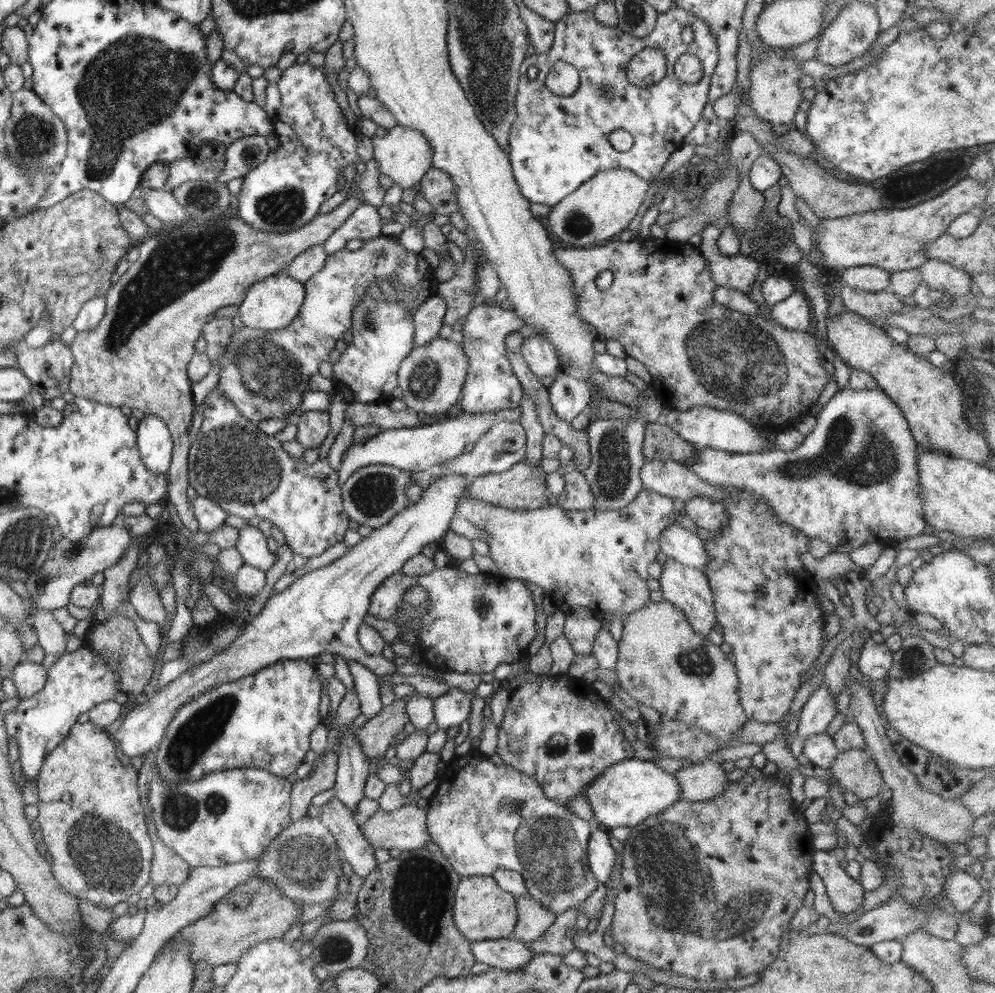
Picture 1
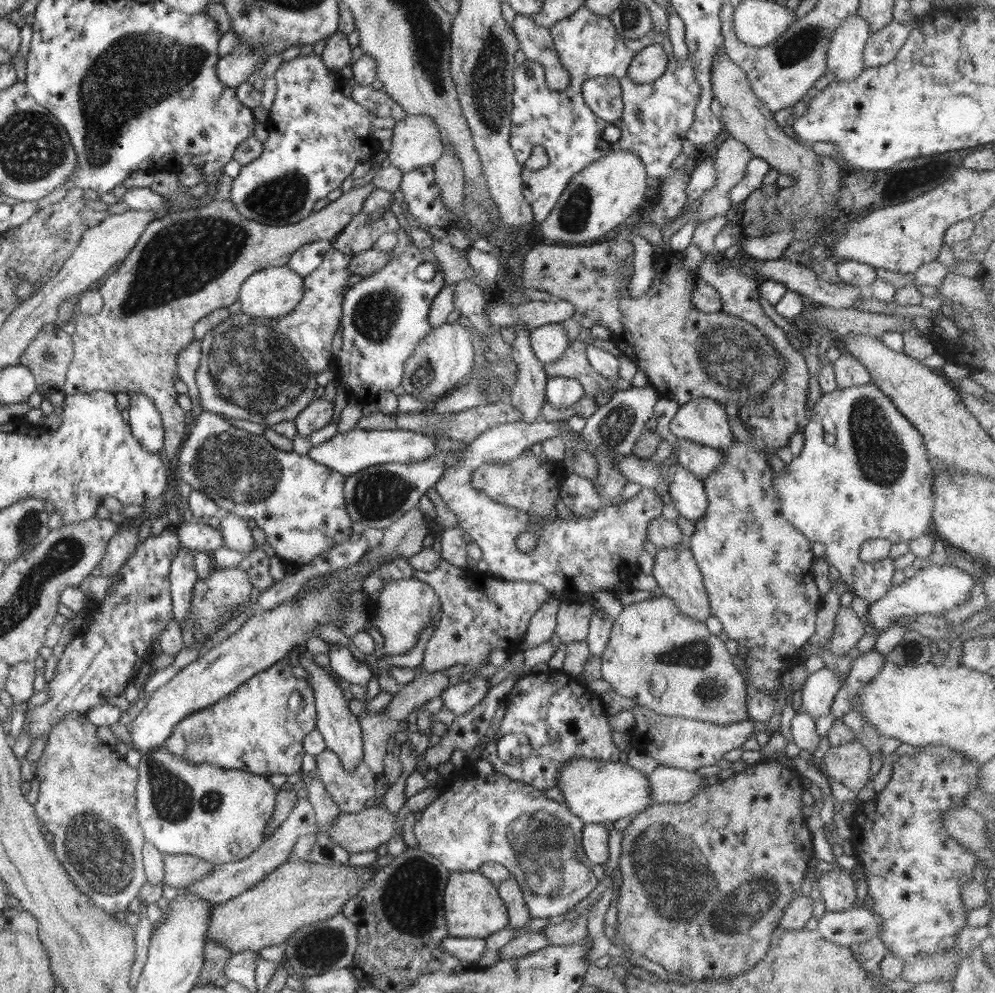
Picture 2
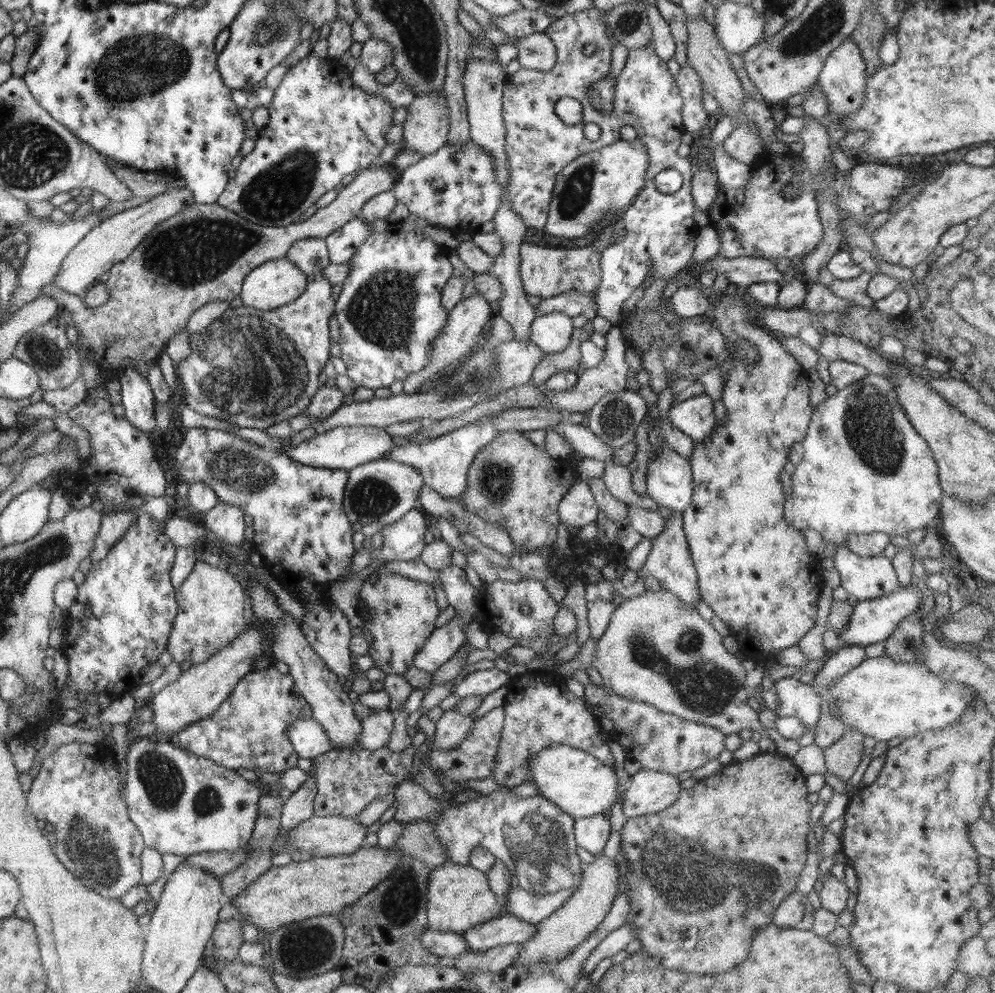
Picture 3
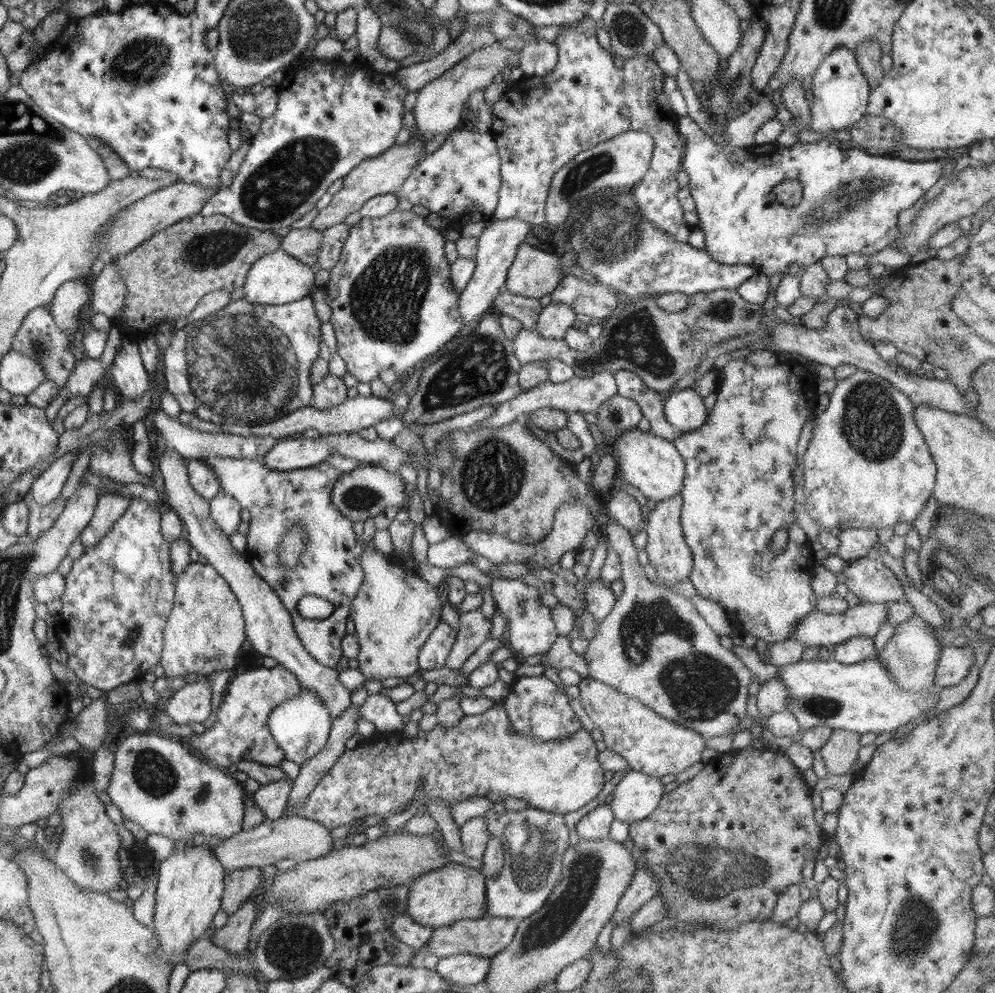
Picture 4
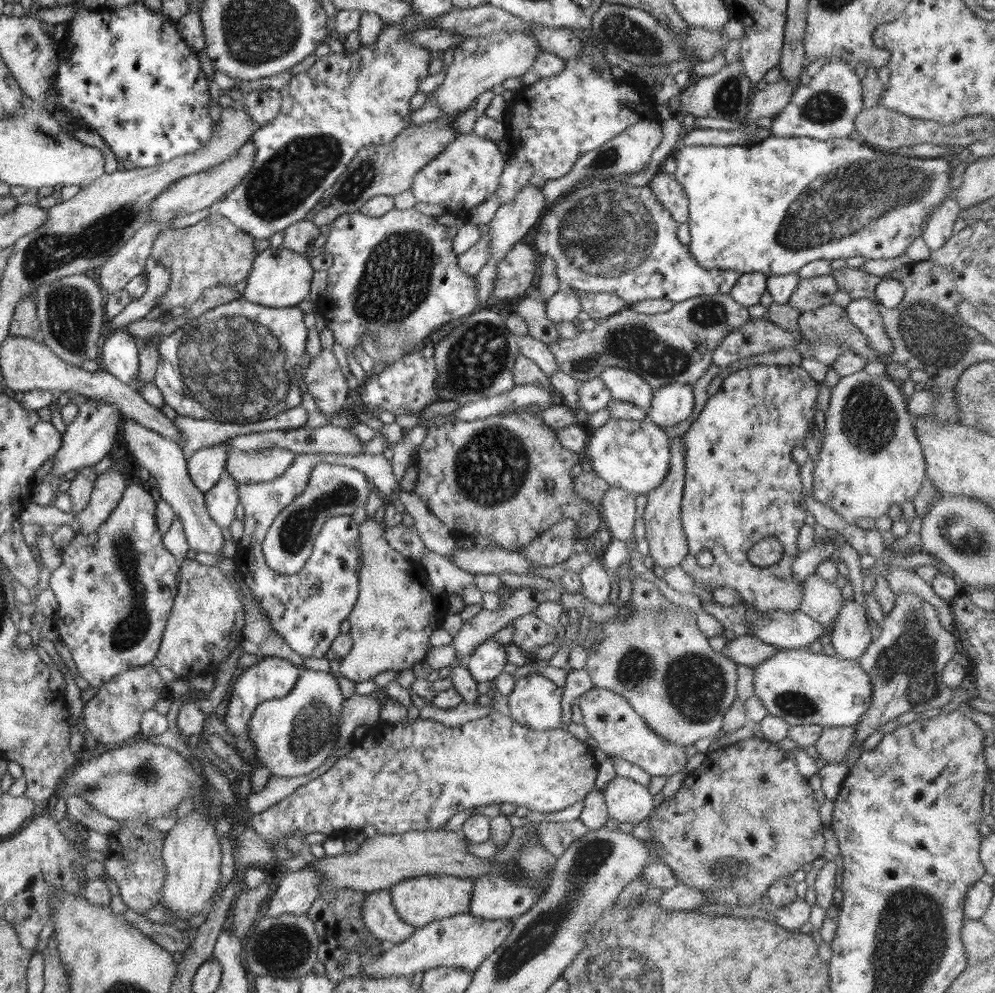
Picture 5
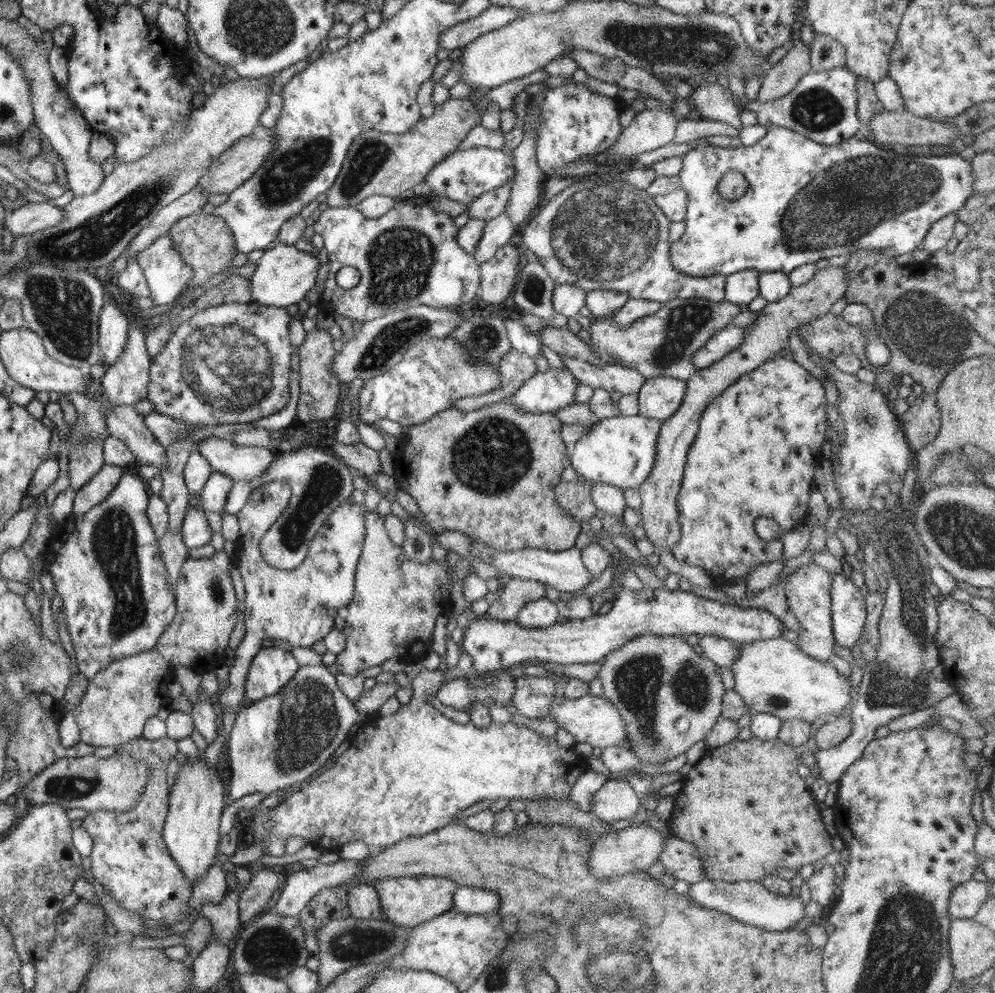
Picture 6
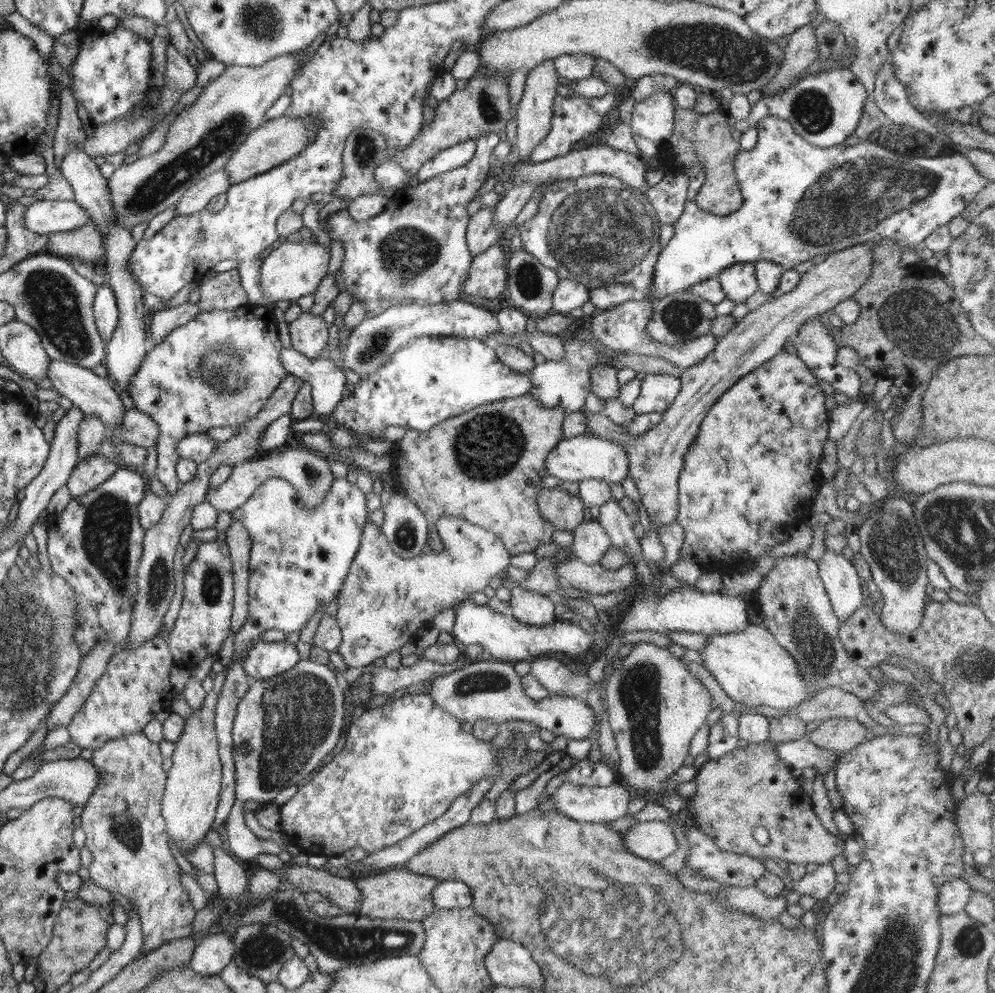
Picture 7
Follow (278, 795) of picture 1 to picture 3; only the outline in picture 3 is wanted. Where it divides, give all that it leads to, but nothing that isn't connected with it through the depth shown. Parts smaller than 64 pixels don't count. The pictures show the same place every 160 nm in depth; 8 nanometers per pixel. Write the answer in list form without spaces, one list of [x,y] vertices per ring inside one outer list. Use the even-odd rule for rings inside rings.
[[[139,737],[132,741],[127,750],[127,757],[125,758],[128,764],[128,771],[126,774],[126,787],[124,798],[128,807],[128,814],[130,820],[136,825],[136,828],[143,836],[143,843],[148,848],[155,848],[162,854],[168,852],[170,854],[178,854],[183,856],[193,855],[201,852],[220,852],[220,851],[237,851],[244,849],[251,839],[252,831],[254,830],[255,820],[258,814],[258,803],[261,797],[259,784],[249,782],[242,778],[238,772],[223,768],[216,764],[213,760],[201,756],[193,755],[186,752],[180,747],[176,747],[171,743],[160,743],[154,738]]]

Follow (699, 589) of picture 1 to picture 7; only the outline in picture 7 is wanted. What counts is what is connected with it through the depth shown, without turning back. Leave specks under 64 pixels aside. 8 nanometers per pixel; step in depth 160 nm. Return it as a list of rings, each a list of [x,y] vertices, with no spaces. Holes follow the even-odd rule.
[[[868,241],[828,254],[823,262],[801,275],[799,283],[792,291],[772,298],[770,302],[740,319],[717,340],[714,350],[704,360],[682,369],[679,393],[663,413],[662,420],[643,435],[627,433],[623,426],[612,422],[602,412],[585,411],[589,434],[614,440],[627,452],[629,474],[652,522],[662,527],[677,521],[678,479],[684,466],[683,456],[692,440],[697,437],[709,408],[744,375],[776,356],[808,319],[832,311],[838,303],[852,298],[870,276],[873,243],[874,241]]]

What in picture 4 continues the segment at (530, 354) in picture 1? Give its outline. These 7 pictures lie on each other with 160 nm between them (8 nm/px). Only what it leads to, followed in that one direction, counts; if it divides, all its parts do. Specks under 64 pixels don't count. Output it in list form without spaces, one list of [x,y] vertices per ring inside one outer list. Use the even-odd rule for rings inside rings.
[[[551,301],[546,307],[541,307],[536,331],[544,338],[562,340],[564,333],[578,322],[576,315],[567,304]]]

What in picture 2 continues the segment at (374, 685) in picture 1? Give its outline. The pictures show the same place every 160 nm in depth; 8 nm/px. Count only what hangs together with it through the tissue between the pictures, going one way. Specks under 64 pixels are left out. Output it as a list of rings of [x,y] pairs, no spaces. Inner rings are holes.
[[[329,643],[328,658],[332,672],[350,684],[359,684],[366,687],[372,680],[373,670],[366,663],[358,661],[348,647]]]

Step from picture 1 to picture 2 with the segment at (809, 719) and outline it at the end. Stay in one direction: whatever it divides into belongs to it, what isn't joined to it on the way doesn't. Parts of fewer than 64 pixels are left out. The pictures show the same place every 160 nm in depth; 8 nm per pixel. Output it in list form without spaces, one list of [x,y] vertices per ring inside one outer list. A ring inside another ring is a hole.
[[[829,668],[810,673],[801,687],[805,712],[814,720],[830,714],[834,697],[841,685],[841,678]]]

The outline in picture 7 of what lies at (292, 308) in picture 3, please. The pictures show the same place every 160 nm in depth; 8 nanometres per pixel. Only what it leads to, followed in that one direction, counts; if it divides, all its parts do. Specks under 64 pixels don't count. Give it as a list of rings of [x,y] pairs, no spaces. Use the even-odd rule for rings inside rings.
[[[244,305],[234,310],[218,310],[218,311],[201,311],[192,320],[186,324],[176,327],[166,338],[162,339],[157,345],[150,345],[150,350],[146,353],[143,363],[138,367],[138,370],[133,374],[127,392],[130,398],[134,401],[134,406],[140,412],[149,414],[153,421],[156,422],[159,428],[157,446],[157,467],[155,476],[163,484],[167,490],[167,499],[172,498],[174,494],[178,494],[178,488],[181,483],[176,472],[176,463],[181,459],[179,452],[176,450],[176,445],[179,440],[185,436],[195,435],[198,433],[206,433],[209,428],[218,426],[236,426],[236,424],[243,425],[251,418],[255,418],[256,414],[262,410],[270,398],[270,395],[276,390],[276,387],[288,376],[287,370],[284,370],[281,360],[279,359],[279,352],[282,348],[282,343],[278,339],[278,322],[276,321],[273,311],[268,310],[265,306]]]

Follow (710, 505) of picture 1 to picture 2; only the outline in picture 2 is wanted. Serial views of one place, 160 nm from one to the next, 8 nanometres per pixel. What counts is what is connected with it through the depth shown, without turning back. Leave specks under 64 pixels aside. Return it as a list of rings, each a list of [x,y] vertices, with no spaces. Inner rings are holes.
[[[672,461],[668,464],[667,470],[671,475],[668,494],[680,516],[693,522],[702,520],[708,507],[708,495],[703,481],[696,478],[687,468]]]

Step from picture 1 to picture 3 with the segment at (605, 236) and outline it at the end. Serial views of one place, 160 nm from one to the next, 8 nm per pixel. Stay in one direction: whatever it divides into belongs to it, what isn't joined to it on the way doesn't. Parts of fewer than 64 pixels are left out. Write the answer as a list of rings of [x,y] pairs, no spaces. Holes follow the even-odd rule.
[[[620,138],[598,151],[582,154],[556,175],[547,223],[542,229],[552,236],[565,238],[566,242],[578,239],[590,230],[598,230],[597,224],[604,222],[608,214],[622,208],[626,210],[634,202],[646,182],[648,164],[648,152],[638,138],[632,142]]]

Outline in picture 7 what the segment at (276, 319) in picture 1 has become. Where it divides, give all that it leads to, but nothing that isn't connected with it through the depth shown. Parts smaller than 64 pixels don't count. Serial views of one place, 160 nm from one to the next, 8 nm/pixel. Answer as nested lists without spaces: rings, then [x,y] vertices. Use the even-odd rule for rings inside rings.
[[[313,239],[304,240],[301,243],[286,240],[278,248],[269,249],[261,261],[260,288],[262,288],[262,294],[271,303],[276,304],[278,300],[297,301],[303,296],[315,293],[329,269],[331,255],[329,251]]]

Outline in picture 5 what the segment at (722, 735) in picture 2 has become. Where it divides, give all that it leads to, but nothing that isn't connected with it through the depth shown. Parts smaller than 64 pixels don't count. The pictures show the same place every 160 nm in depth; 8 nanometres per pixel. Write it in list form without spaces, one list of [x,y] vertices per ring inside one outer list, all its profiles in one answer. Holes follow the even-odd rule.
[[[593,687],[578,698],[583,716],[583,725],[588,736],[597,742],[597,747],[609,757],[623,758],[642,768],[651,777],[669,778],[686,770],[688,759],[686,747],[662,740],[646,723],[645,720],[630,706],[630,703],[619,694],[604,688]]]

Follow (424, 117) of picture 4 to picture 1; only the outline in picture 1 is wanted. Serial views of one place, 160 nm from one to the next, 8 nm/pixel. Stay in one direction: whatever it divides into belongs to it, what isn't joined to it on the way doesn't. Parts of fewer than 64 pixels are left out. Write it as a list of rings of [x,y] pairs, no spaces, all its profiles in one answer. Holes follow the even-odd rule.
[[[396,125],[389,130],[386,135],[375,135],[372,138],[373,161],[377,164],[382,174],[386,174],[394,181],[394,184],[403,189],[418,185],[424,174],[433,166],[432,148],[428,141],[424,140],[424,135],[412,127],[401,127]]]

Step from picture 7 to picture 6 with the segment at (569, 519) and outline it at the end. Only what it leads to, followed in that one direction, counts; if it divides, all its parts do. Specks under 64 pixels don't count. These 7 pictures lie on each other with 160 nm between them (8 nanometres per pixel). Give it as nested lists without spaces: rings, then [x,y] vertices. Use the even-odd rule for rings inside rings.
[[[582,480],[565,482],[554,488],[556,503],[570,513],[578,523],[590,521],[596,516],[597,508],[592,503],[592,482]]]

